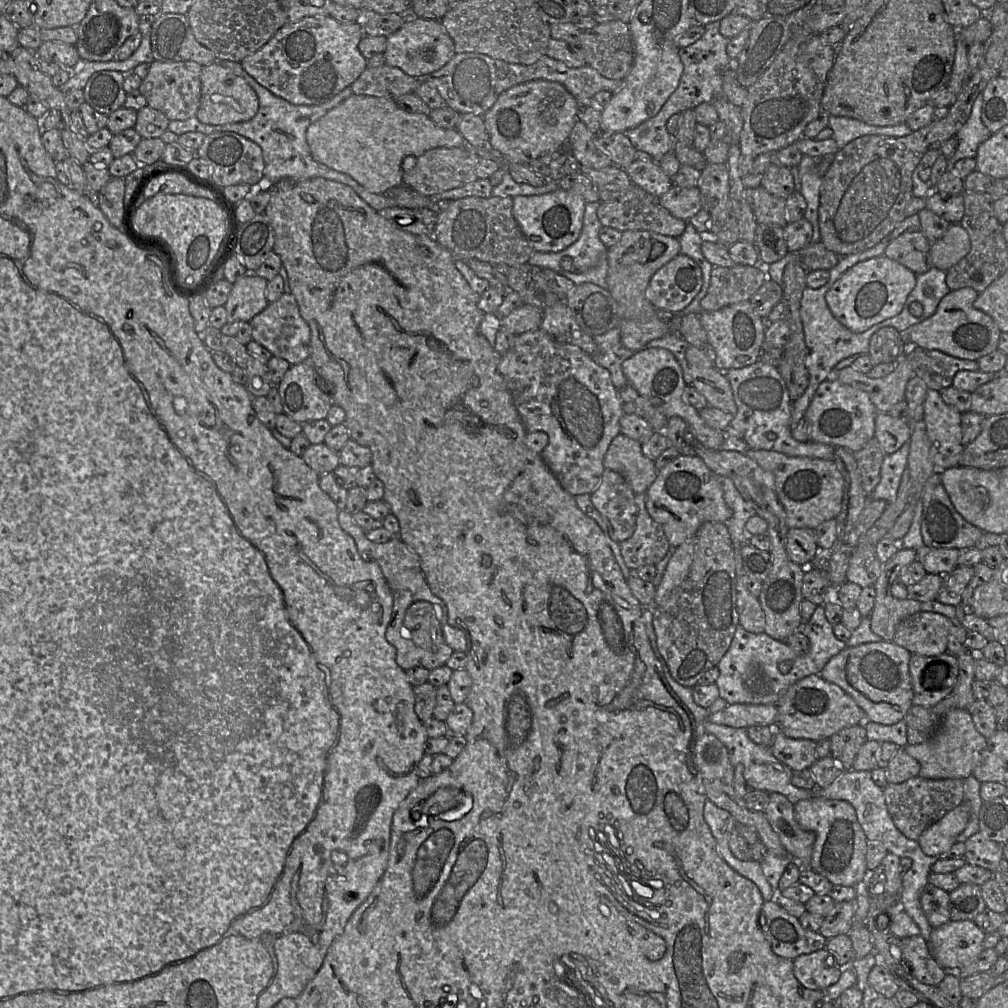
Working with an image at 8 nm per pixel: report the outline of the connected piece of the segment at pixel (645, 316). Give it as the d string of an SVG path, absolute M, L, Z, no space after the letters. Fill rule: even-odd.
M645 230L624 231L620 241L609 248L606 289L619 306L620 339L629 350L637 352L650 341L674 332L669 322L658 318L657 309L646 297L646 290L652 276L680 253L681 246L677 238Z

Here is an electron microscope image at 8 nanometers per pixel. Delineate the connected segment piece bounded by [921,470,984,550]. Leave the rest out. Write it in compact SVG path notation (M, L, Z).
M936 470L926 481L922 493L923 513L921 533L927 548L964 550L974 547L984 532L967 522L954 508L941 480L941 471Z

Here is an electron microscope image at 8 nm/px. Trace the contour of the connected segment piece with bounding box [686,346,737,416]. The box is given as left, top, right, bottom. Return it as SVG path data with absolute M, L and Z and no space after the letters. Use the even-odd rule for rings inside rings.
M689 346L686 360L692 376L691 386L706 398L708 406L734 416L737 407L730 382L714 365L711 350Z

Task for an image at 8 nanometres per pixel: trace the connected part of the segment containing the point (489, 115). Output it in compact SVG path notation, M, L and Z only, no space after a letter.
M532 80L517 84L502 92L494 105L483 115L489 134L489 147L501 154L507 162L528 165L543 153L558 150L567 139L577 120L578 104L575 97L560 83Z

